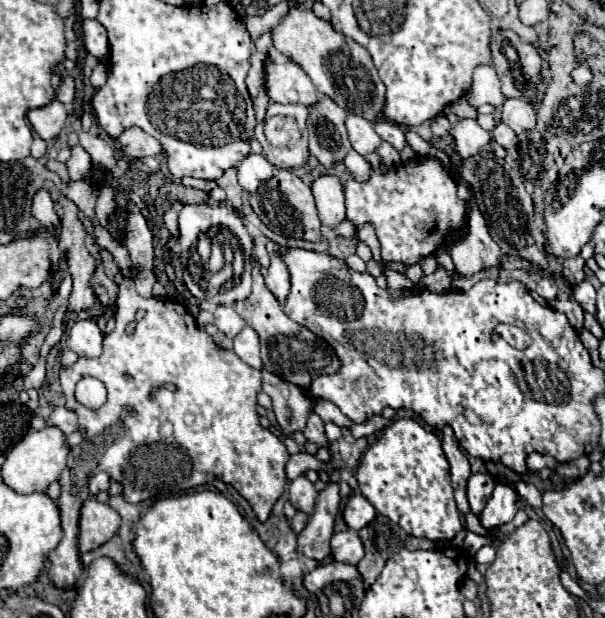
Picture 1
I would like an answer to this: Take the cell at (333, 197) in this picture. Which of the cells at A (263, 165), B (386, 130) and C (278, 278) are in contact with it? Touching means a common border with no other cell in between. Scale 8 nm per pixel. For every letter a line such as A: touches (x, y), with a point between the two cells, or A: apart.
A: apart
B: apart
C: apart

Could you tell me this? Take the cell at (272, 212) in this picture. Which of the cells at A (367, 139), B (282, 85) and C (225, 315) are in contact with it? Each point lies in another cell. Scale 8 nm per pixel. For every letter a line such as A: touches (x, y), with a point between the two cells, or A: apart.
A: apart
B: apart
C: apart

